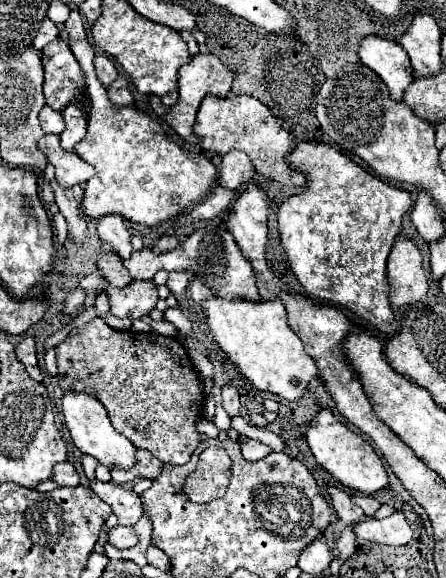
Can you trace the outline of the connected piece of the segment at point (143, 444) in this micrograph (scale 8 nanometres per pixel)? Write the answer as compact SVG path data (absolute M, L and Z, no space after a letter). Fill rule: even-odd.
M96 317L78 329L76 335L66 337L56 347L58 361L58 385L64 393L80 391L94 395L108 411L108 417L116 431L126 435L136 447L150 451L164 463L184 465L200 445L200 433L196 431L196 419L202 415L206 395L200 389L200 377L176 337L162 337L158 333L116 331Z

